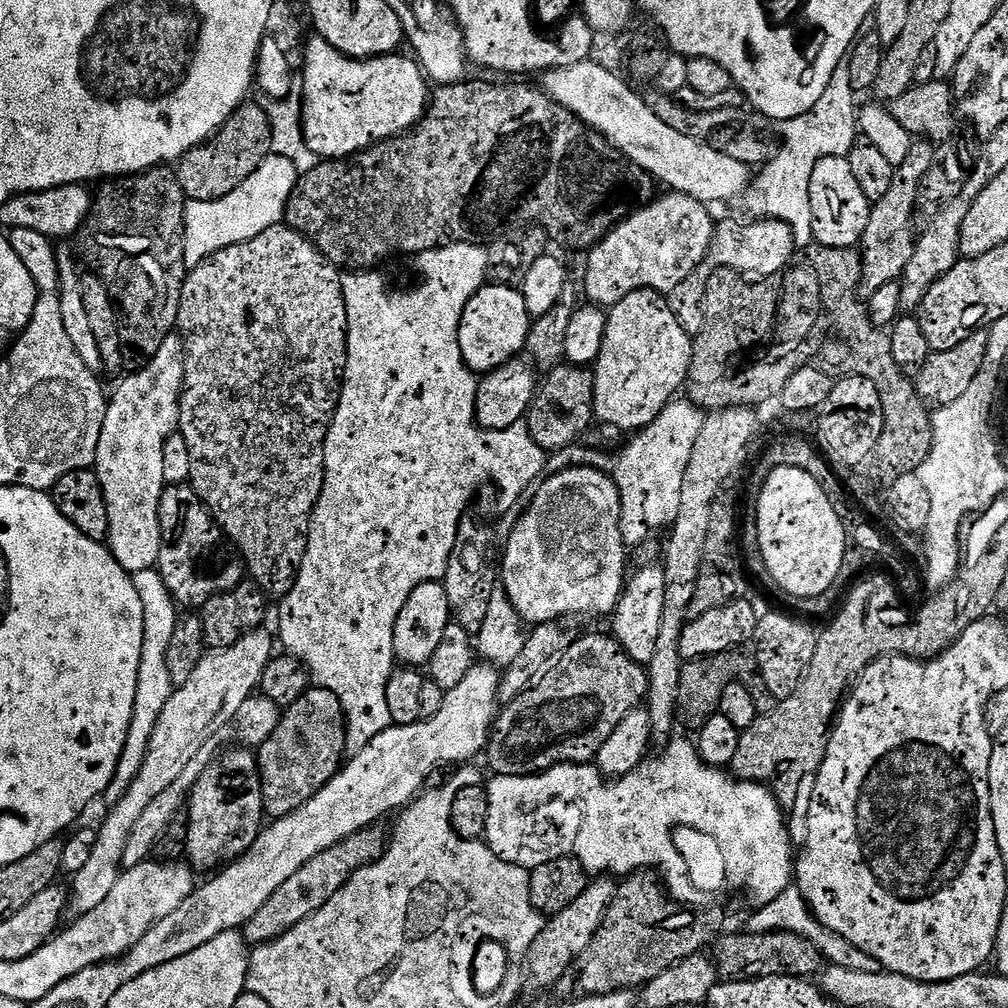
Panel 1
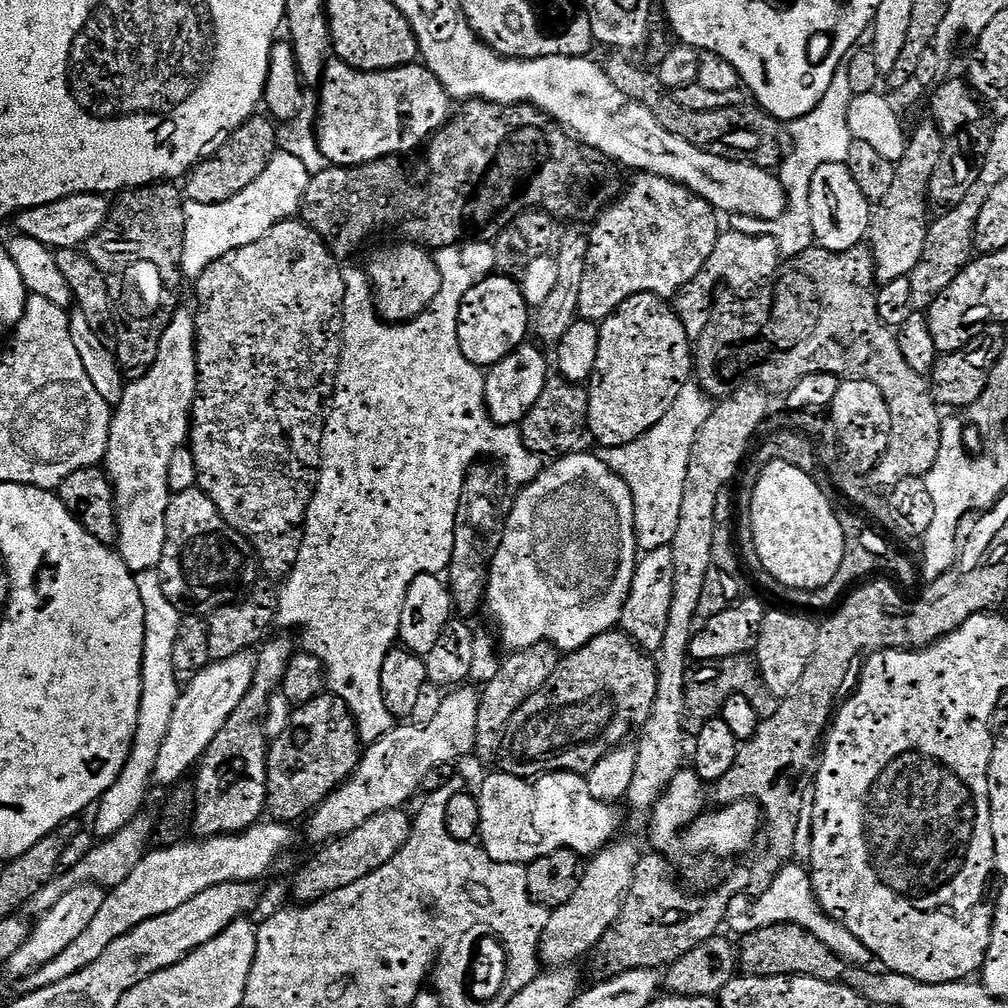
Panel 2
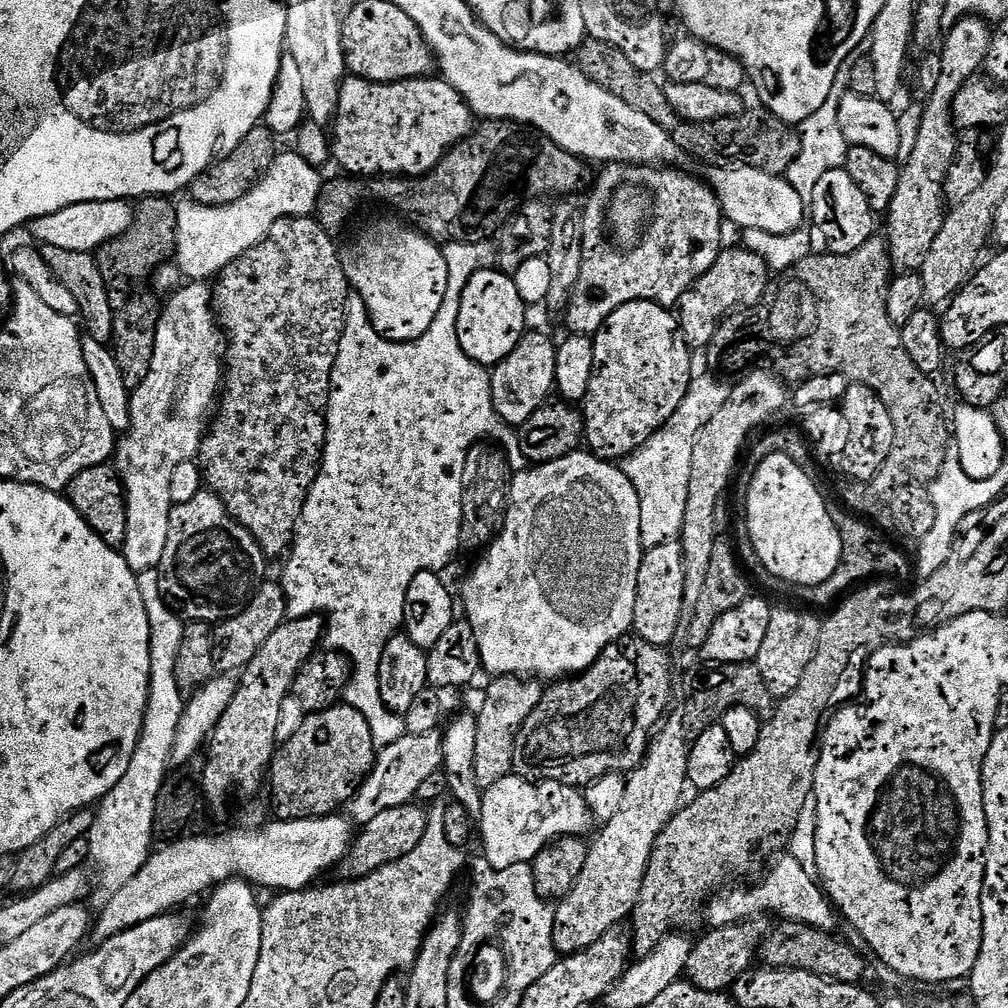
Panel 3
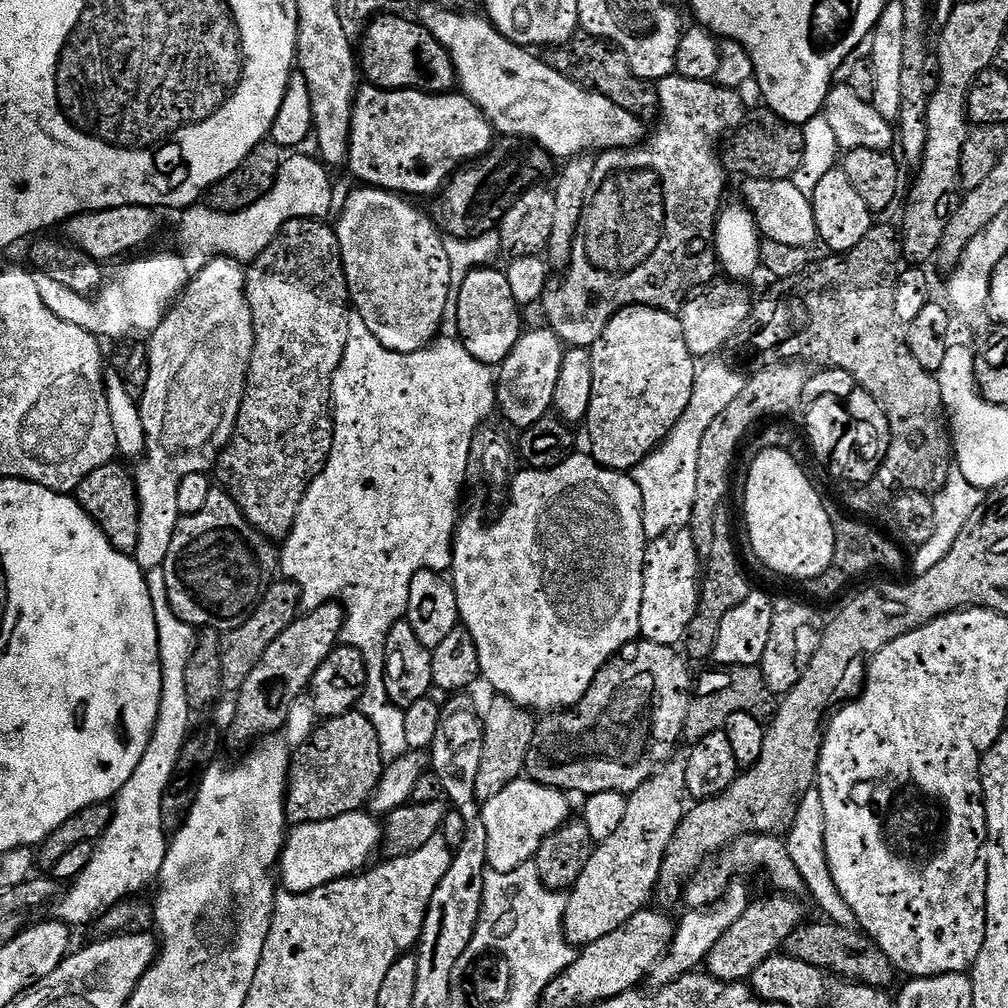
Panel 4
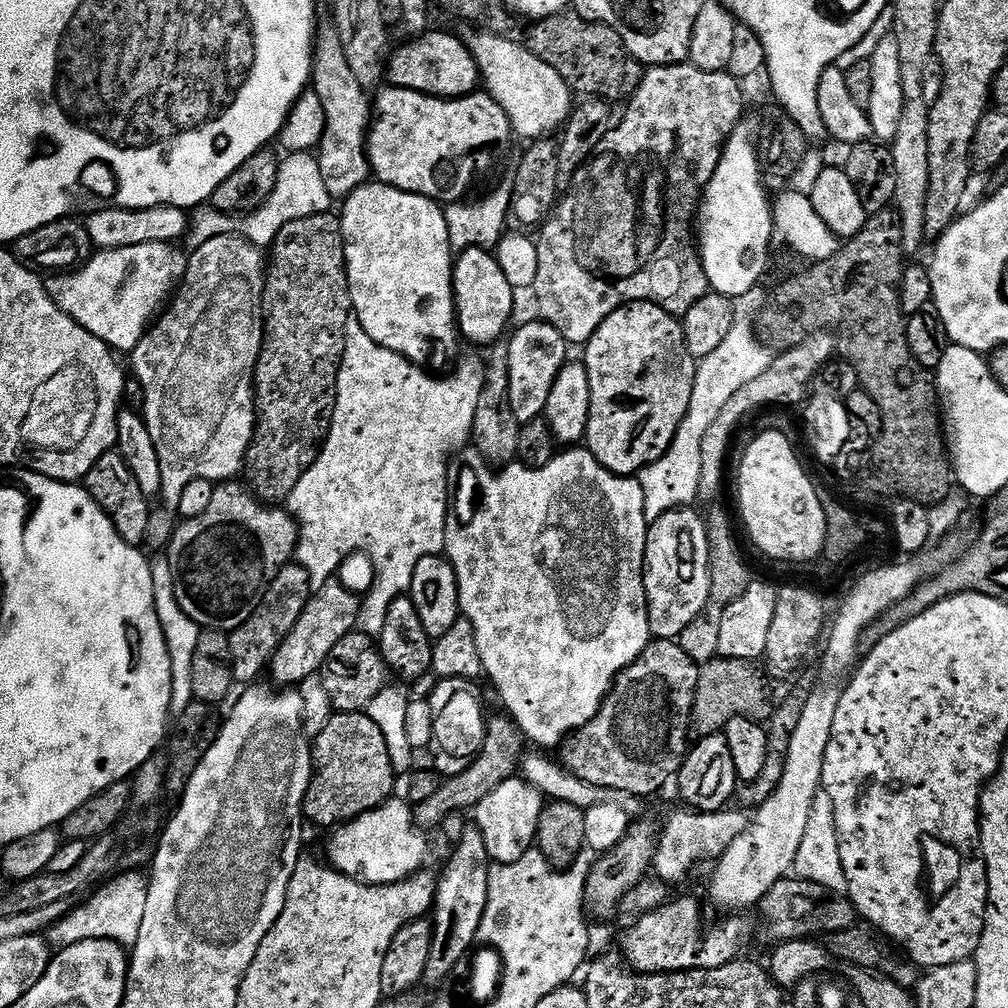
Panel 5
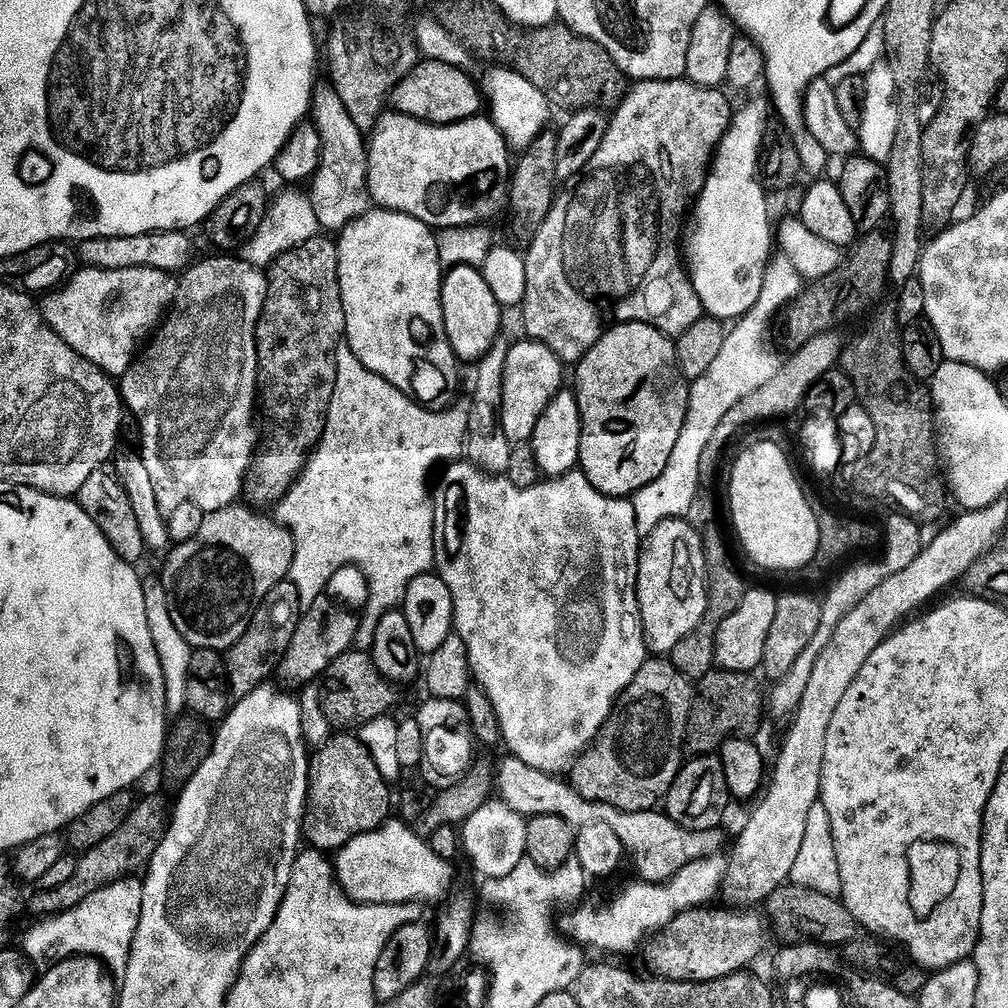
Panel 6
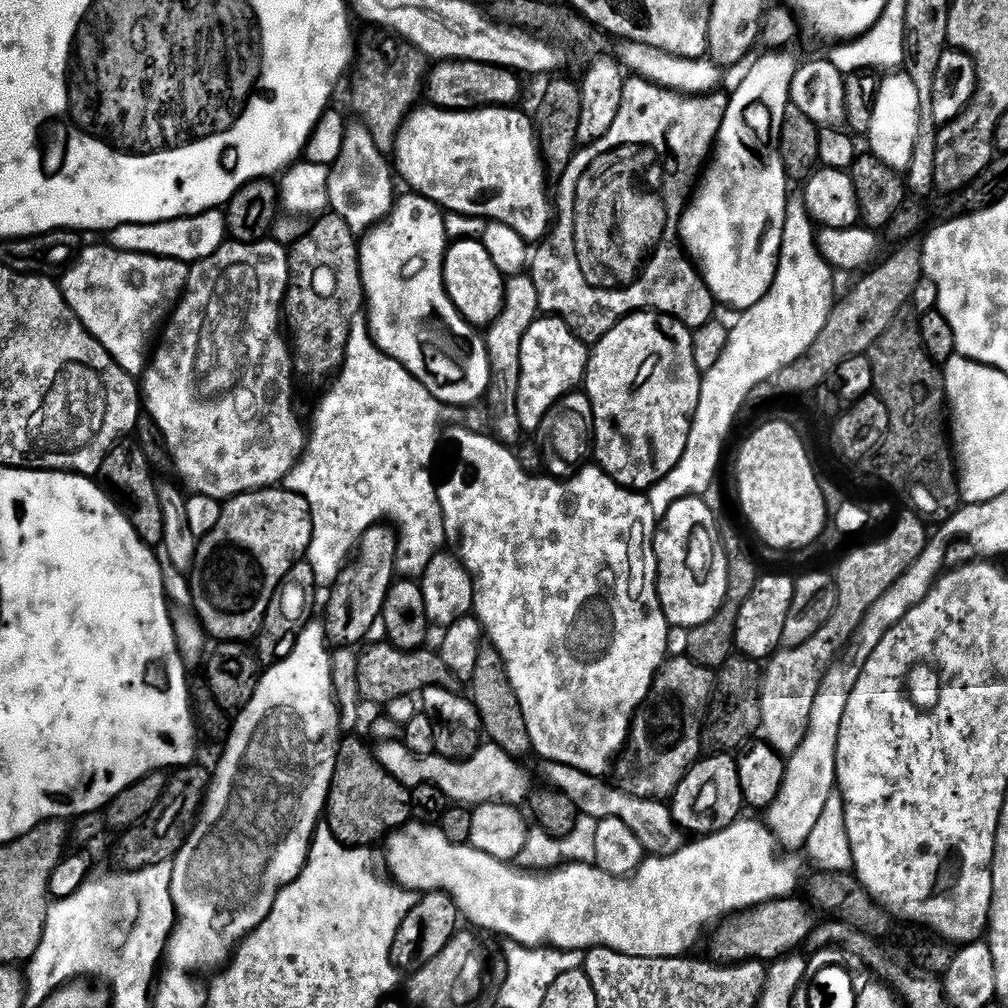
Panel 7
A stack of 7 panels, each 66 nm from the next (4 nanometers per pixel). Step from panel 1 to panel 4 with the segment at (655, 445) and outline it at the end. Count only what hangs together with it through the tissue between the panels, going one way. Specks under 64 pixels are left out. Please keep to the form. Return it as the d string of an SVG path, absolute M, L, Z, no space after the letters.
M716 362L705 363L708 365L705 368L703 365L697 371L694 390L690 394L690 404L686 406L686 410L678 418L676 424L672 427L672 431L652 449L649 456L631 469L632 479L635 480L638 490L642 490L645 537L655 538L667 532L675 532L678 528L688 528L691 525L694 508L694 482L697 481L698 476L696 444L702 446L702 434L706 434L706 430L710 430L710 422L714 422L714 418L718 418L718 414L722 414L722 410L726 410L726 406L730 406L730 402L734 402L734 398L744 389L745 373L735 372L734 369L727 368L724 364L712 363Z

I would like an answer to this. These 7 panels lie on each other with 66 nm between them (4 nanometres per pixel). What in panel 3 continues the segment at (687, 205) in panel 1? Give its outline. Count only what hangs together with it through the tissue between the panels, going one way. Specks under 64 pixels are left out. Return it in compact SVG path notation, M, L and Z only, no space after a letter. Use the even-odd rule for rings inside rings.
M609 163L607 167L599 173L604 183L599 186L599 191L589 191L587 193L588 205L582 208L582 272L578 274L577 284L580 286L580 296L572 296L566 309L568 324L573 333L576 334L594 334L604 324L605 318L614 314L618 306L626 302L635 300L652 300L655 304L665 306L679 305L682 294L698 279L698 274L702 270L710 270L710 266L716 264L716 259L720 257L722 243L720 239L724 236L724 226L726 220L721 213L719 202L715 194L707 183L699 182L692 176L687 176L684 172L674 172L678 170L661 170L656 166L628 166L622 163ZM610 174L628 175L632 182L644 182L650 188L654 188L658 196L658 210L656 210L656 222L644 240L642 236L642 246L632 250L630 254L624 254L620 244L616 242L618 238L612 238L614 232L602 232L602 210L608 200L607 180L616 180ZM674 246L674 256L664 256L666 250Z

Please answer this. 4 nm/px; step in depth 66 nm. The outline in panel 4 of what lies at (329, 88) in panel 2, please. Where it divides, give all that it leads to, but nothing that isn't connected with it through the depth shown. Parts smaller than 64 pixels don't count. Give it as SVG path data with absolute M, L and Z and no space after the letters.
M364 86L355 93L352 102L346 168L364 186L382 188L408 198L435 197L449 179L448 163L459 165L475 161L472 160L475 156L483 157L483 152L492 144L492 136L492 122L463 94Z

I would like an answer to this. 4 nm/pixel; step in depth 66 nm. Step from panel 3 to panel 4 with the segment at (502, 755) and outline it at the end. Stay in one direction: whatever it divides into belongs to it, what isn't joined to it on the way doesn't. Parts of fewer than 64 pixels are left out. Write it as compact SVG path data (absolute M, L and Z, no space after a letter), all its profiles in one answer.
M507 698L496 701L482 713L483 736L480 739L480 765L476 778L476 796L483 802L500 792L512 780L521 779L524 759L528 757L528 747L532 745L533 725L528 725L529 713L520 705Z

